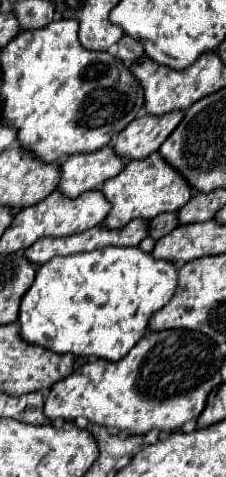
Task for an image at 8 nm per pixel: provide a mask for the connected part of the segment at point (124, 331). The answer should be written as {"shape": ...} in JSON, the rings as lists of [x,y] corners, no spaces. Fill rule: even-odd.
{"shape":[[[106,246],[106,248],[100,248],[100,250],[92,250],[92,252],[78,252],[78,254],[70,254],[70,256],[58,256],[58,258],[52,258],[50,262],[46,262],[44,266],[38,268],[36,272],[36,280],[32,284],[32,288],[24,294],[22,298],[22,306],[20,306],[20,326],[22,326],[22,338],[26,342],[32,342],[32,344],[38,344],[42,348],[48,348],[52,352],[58,352],[58,354],[74,354],[74,356],[98,356],[98,358],[104,358],[104,360],[120,360],[122,356],[126,356],[130,352],[130,348],[134,348],[134,344],[146,334],[146,328],[148,328],[148,320],[154,312],[158,312],[162,306],[166,306],[170,302],[170,298],[174,296],[176,292],[176,286],[178,286],[178,264],[174,262],[168,262],[168,260],[158,260],[154,258],[152,254],[144,252],[140,246]]]}

